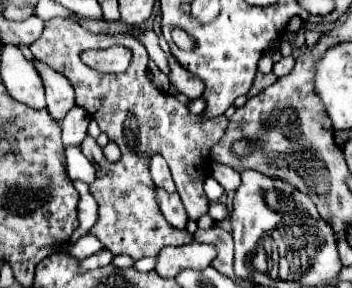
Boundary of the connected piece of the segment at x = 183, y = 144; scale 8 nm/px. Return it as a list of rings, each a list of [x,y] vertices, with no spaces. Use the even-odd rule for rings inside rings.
[[[55,17],[45,21],[43,35],[33,43],[33,55],[69,79],[77,95],[77,105],[97,121],[97,125],[113,143],[119,145],[123,153],[119,163],[99,163],[99,159],[93,159],[97,179],[89,191],[97,201],[99,217],[91,233],[101,239],[105,249],[117,251],[117,255],[129,255],[135,260],[156,256],[167,245],[191,243],[193,237],[187,231],[175,229],[165,221],[155,199],[155,183],[149,175],[149,163],[155,153],[167,159],[177,193],[181,195],[189,217],[199,221],[199,217],[209,209],[209,199],[203,191],[203,181],[207,177],[205,165],[209,163],[211,147],[227,129],[227,117],[219,115],[215,119],[199,119],[199,115],[189,113],[185,103],[177,101],[165,91],[159,91],[147,73],[149,57],[145,47],[127,35],[99,35],[87,31],[73,19]],[[115,43],[123,43],[133,51],[131,67],[123,75],[105,75],[81,61],[80,54],[83,51],[94,46],[98,49],[108,48]]]

